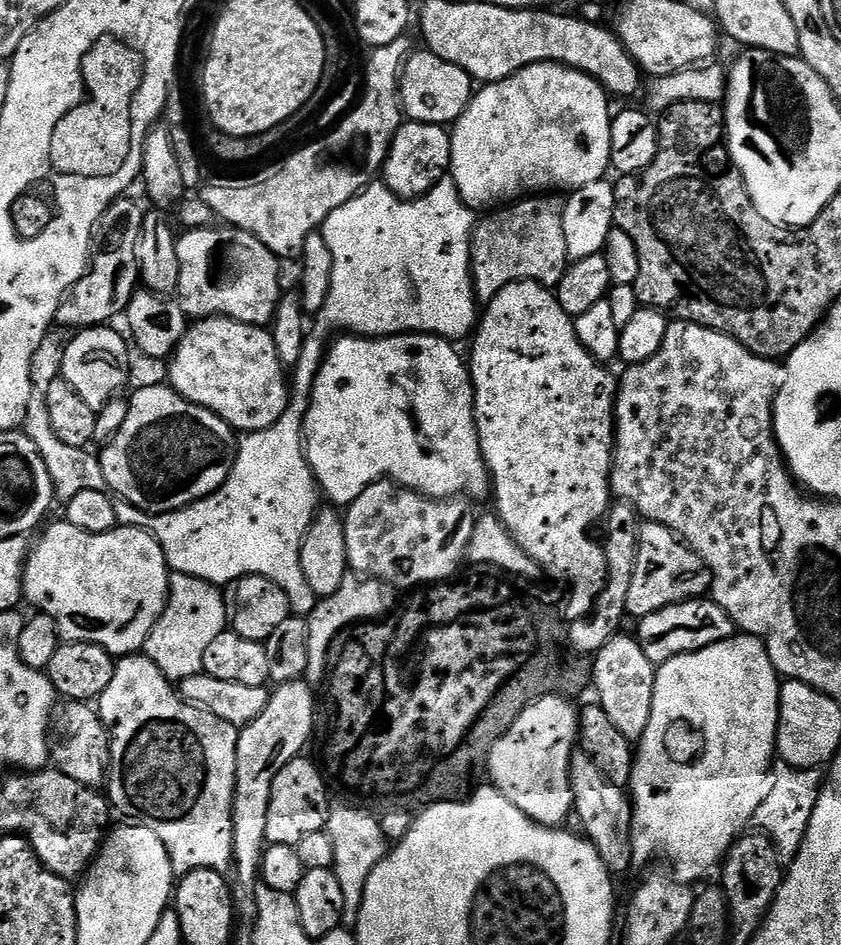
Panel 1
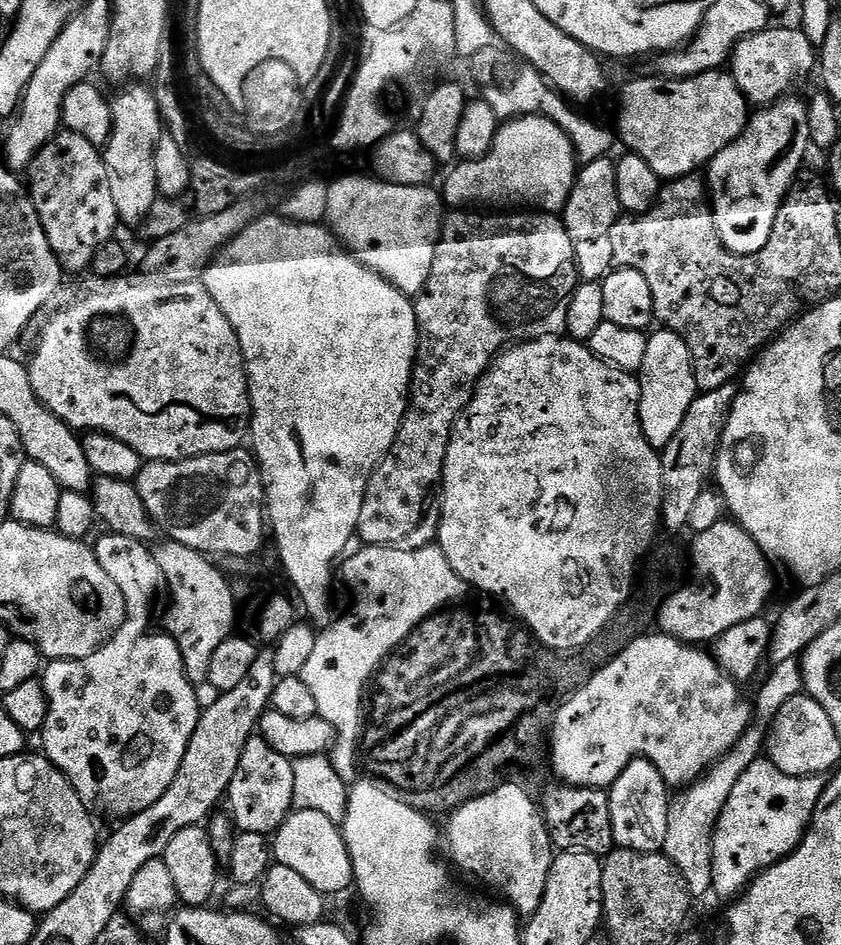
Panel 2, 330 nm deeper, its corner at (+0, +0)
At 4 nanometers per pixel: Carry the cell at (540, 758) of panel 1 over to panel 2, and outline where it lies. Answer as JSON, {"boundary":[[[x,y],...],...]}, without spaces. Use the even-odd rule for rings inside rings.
{"boundary":[[[652,635],[639,636],[618,658],[592,672],[568,701],[555,709],[556,765],[551,771],[560,775],[565,785],[607,789],[631,760],[640,757],[658,766],[669,786],[693,785],[735,746],[752,723],[753,705],[740,697],[737,681],[720,669],[715,656],[673,636]]]}

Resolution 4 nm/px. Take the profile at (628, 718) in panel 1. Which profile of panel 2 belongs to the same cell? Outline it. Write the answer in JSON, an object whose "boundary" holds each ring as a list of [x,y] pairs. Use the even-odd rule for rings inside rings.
{"boundary":[[[643,758],[631,760],[626,770],[622,770],[622,774],[618,774],[618,778],[610,786],[608,797],[610,822],[617,848],[639,852],[658,852],[663,849],[667,834],[670,786],[662,778],[658,766]]]}

